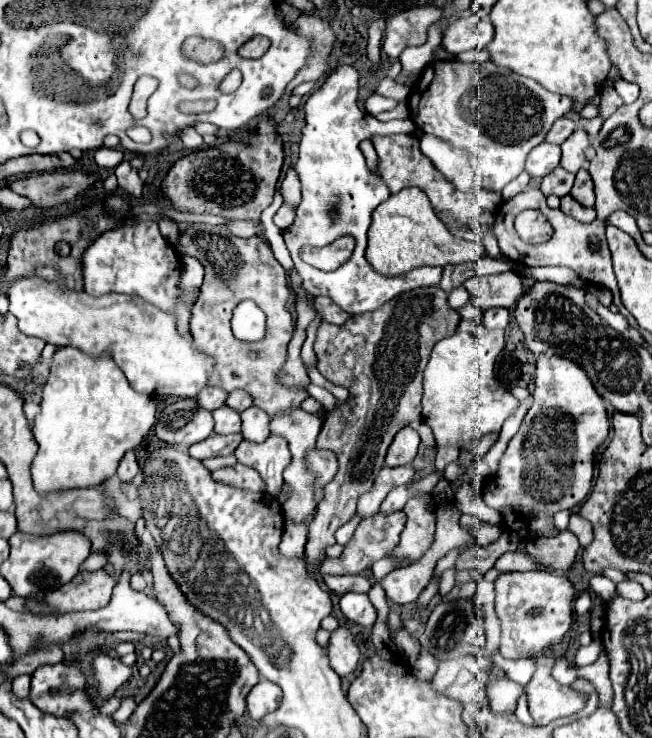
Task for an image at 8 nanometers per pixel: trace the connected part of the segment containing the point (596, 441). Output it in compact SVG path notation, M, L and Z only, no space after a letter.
M540 353L534 375L534 405L500 459L498 475L484 481L482 499L500 511L508 529L520 537L552 537L552 515L580 505L594 475L594 451L608 437L608 413L588 373L572 359Z

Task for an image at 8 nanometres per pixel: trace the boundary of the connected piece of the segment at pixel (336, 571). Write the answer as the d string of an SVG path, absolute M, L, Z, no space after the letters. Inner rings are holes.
M394 511L394 513L376 513L374 517L366 517L360 521L360 525L356 527L352 539L344 545L344 551L338 559L324 559L318 567L318 571L322 575L354 575L354 573L362 573L364 569L368 569L374 561L382 559L384 555L392 553L392 549L398 545L400 541L400 533L404 529L406 523L406 515L404 511Z

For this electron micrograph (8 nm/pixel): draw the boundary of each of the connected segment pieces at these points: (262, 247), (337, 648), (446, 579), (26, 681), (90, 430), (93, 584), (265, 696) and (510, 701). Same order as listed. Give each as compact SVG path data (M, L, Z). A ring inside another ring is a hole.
M188 223L180 233L180 243L176 249L182 257L192 255L206 267L202 295L192 309L190 331L196 349L216 361L208 377L208 385L226 391L242 389L252 395L252 403L266 413L300 407L300 403L308 397L304 389L280 387L280 383L276 383L276 375L286 359L286 345L294 333L294 323L286 309L286 301L290 299L286 271L274 259L266 241L260 237L240 239L224 225ZM244 299L252 299L266 315L266 335L254 343L240 341L230 331L232 311Z
M338 627L336 631L332 631L326 651L330 657L330 665L338 675L344 677L344 675L350 675L356 671L356 665L360 659L360 649L354 643L354 637L346 627Z
M450 567L450 569L446 569L446 571L442 573L442 581L440 581L439 589L441 599L454 587L454 573L456 573L456 567Z
M16 675L12 679L12 689L18 697L28 697L28 691L30 691L30 677L28 675Z
M72 347L58 349L54 353L54 363L50 377L44 385L44 395L40 403L42 411L34 419L34 439L38 443L38 453L32 461L32 481L40 495L50 495L54 491L100 487L106 479L116 473L116 467L126 451L140 445L144 435L156 423L156 403L150 395L136 393L128 385L124 373L112 363L110 357L92 359L82 351Z
M104 569L94 573L78 573L70 583L56 591L42 595L40 599L56 613L92 611L104 607L114 589L114 579Z
M262 679L252 687L252 691L246 697L248 703L248 713L254 721L260 721L264 715L276 711L280 705L280 687L276 687L272 681Z
M508 677L488 679L488 701L494 713L514 713L518 697L522 695L522 685L514 683Z

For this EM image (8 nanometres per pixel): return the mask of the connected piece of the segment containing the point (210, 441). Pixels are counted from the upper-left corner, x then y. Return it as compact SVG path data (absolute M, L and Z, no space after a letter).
M210 435L208 439L190 447L190 455L194 459L210 459L218 455L232 455L236 447L242 443L242 435Z

